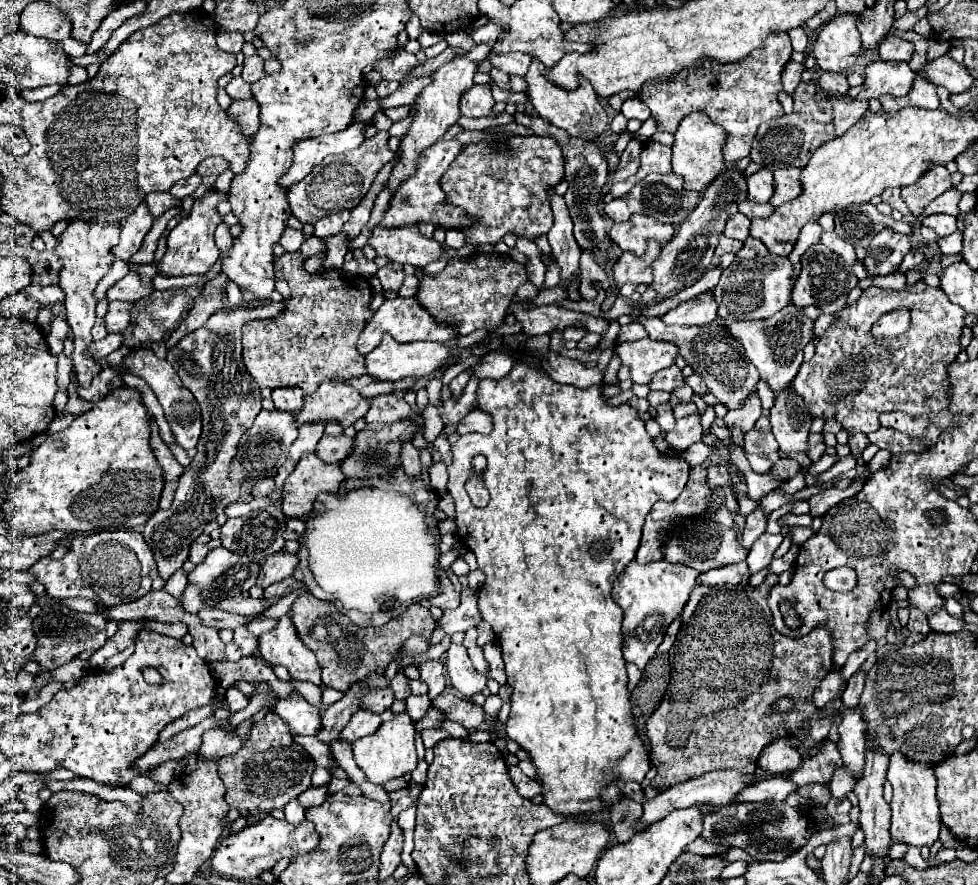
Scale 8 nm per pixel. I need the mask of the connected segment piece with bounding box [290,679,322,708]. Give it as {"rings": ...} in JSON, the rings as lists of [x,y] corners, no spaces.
{"rings":[[[290,679],[290,683],[294,685],[295,689],[312,705],[320,707],[322,704],[322,691],[319,686],[304,681],[296,681]]]}

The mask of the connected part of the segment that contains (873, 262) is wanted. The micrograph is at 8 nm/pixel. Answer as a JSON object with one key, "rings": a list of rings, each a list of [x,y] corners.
{"rings":[[[886,227],[878,235],[874,235],[870,247],[866,249],[864,269],[870,275],[888,275],[888,273],[894,273],[896,265],[910,251],[912,251],[910,237],[902,235],[902,233],[896,233],[890,227]]]}

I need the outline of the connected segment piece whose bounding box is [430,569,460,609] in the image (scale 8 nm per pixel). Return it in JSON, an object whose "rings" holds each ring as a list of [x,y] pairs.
{"rings":[[[442,569],[438,573],[438,577],[440,577],[440,593],[436,597],[432,597],[430,603],[440,609],[454,609],[460,603],[460,595],[454,591],[448,575]]]}

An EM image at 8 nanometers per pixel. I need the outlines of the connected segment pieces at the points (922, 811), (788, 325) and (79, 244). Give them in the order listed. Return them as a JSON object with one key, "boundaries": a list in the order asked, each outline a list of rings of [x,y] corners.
{"boundaries":[[[[896,751],[890,757],[886,779],[894,787],[894,797],[890,803],[892,839],[906,843],[906,845],[916,845],[916,847],[928,845],[930,847],[934,841],[938,841],[938,831],[940,831],[940,811],[938,811],[938,799],[936,799],[934,765],[928,765],[924,761],[910,761],[908,757],[904,757],[904,753]]],[[[792,303],[782,311],[778,311],[774,317],[762,321],[726,321],[726,319],[718,321],[734,339],[740,341],[740,345],[746,349],[748,359],[758,369],[760,379],[764,379],[774,393],[776,389],[788,387],[792,383],[794,375],[802,365],[802,349],[810,343],[810,339],[814,339],[814,323],[806,317],[802,307]]],[[[72,219],[68,221],[68,229],[56,237],[58,245],[56,245],[56,255],[62,261],[62,269],[58,271],[58,285],[64,289],[66,293],[66,323],[70,325],[70,329],[74,331],[74,351],[72,351],[72,363],[74,363],[74,371],[78,375],[78,383],[82,387],[88,387],[90,381],[102,371],[102,365],[92,359],[88,355],[88,345],[92,343],[90,337],[90,329],[96,321],[94,317],[94,307],[96,307],[96,299],[94,299],[94,287],[98,285],[98,281],[110,271],[110,265],[114,261],[114,253],[112,247],[116,245],[120,237],[120,223],[100,223],[96,219]]]]}

